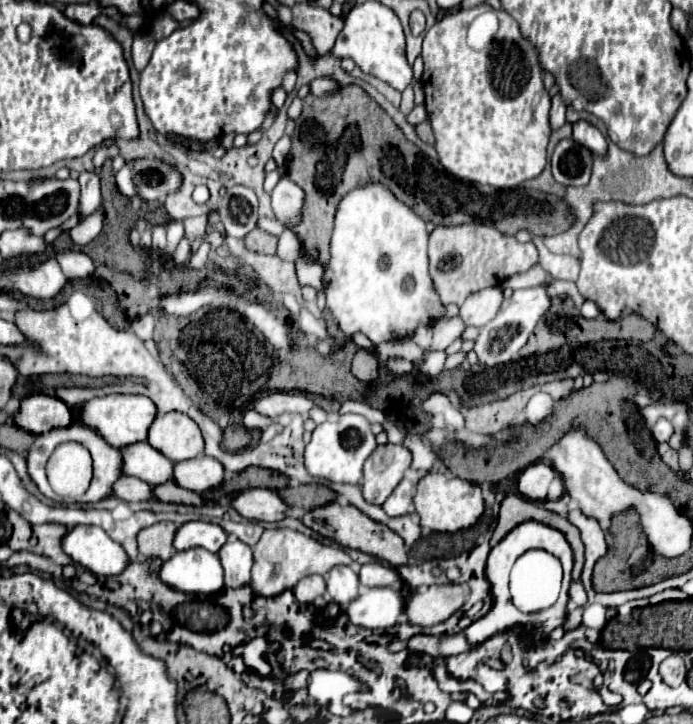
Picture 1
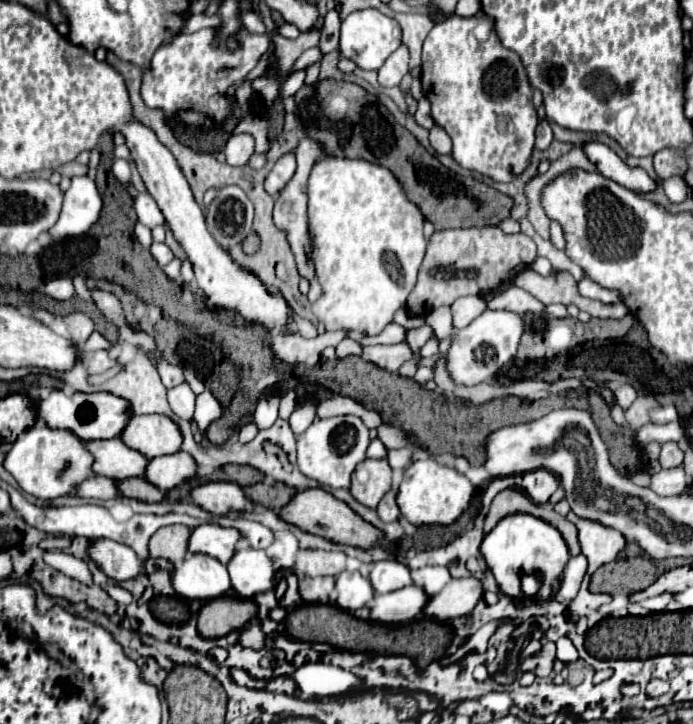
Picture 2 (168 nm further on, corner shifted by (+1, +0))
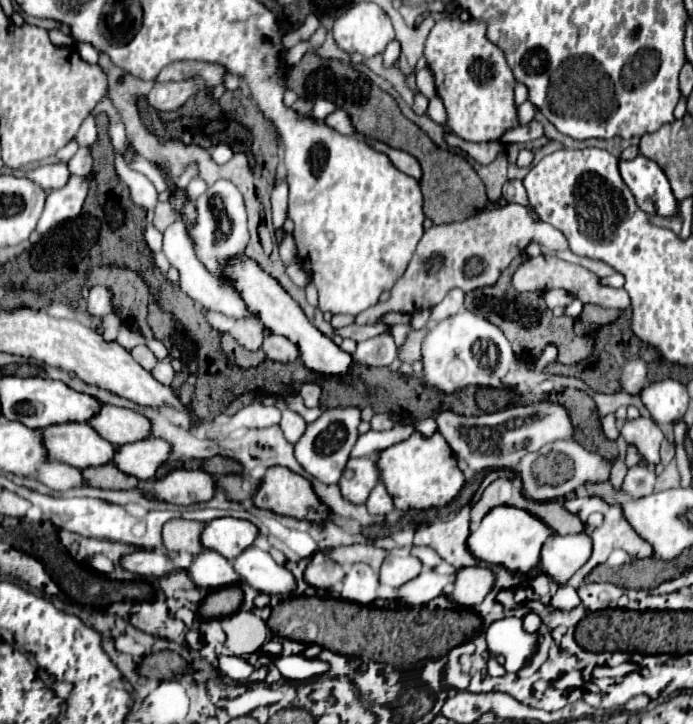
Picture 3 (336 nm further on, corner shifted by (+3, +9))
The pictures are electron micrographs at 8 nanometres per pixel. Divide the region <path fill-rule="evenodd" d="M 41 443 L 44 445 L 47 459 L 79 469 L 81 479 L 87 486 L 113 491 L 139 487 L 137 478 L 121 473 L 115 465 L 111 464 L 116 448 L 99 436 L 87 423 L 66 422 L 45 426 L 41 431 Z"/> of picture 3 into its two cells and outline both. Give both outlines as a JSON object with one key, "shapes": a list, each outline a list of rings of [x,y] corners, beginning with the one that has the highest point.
{"shapes":[[[[66,422],[45,426],[41,431],[47,459],[74,466],[80,471],[89,466],[112,462],[116,448],[87,423]]],[[[115,465],[89,466],[81,471],[85,485],[96,489],[122,491],[139,487],[139,481],[133,476],[121,473]]]]}

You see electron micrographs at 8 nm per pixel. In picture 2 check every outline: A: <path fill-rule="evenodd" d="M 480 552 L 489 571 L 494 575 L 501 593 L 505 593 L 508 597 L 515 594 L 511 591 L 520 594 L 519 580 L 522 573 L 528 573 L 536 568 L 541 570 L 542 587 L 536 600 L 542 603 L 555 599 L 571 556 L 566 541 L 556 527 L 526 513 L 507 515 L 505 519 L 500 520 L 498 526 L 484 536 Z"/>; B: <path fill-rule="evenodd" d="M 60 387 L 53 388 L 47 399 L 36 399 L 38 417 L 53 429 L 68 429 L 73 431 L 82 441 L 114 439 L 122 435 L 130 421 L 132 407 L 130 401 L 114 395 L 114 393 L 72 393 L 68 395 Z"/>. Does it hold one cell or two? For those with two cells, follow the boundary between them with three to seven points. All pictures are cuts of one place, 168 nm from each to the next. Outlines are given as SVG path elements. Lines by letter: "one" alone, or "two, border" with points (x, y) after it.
A: one
B: one

